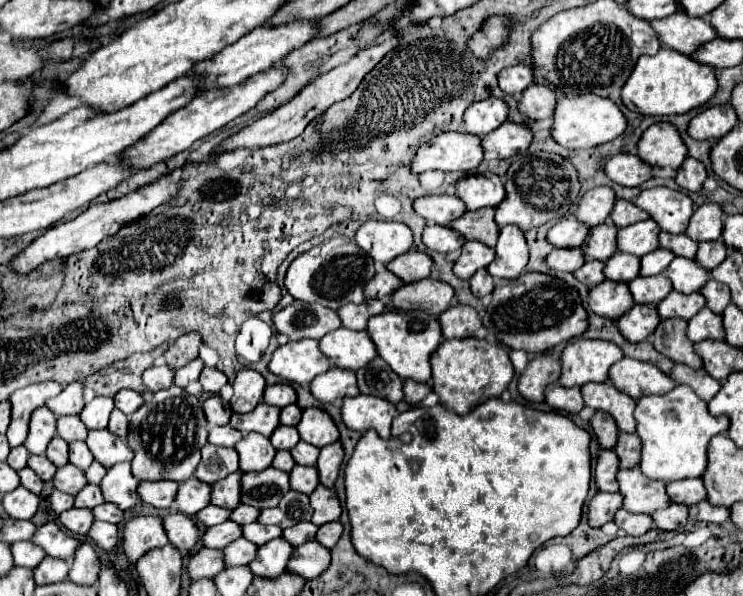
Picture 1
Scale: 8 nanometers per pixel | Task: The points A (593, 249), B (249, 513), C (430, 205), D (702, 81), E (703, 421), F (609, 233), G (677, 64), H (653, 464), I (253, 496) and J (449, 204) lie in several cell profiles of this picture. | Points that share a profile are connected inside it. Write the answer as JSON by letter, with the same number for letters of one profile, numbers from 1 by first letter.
{"A":1,"B":2,"C":3,"D":4,"E":5,"F":1,"G":4,"H":5,"I":6,"J":3}

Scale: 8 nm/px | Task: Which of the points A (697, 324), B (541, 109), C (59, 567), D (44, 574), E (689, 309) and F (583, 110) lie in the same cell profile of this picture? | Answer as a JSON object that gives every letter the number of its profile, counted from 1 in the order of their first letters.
{"A":1,"B":2,"C":3,"D":3,"E":4,"F":5}

